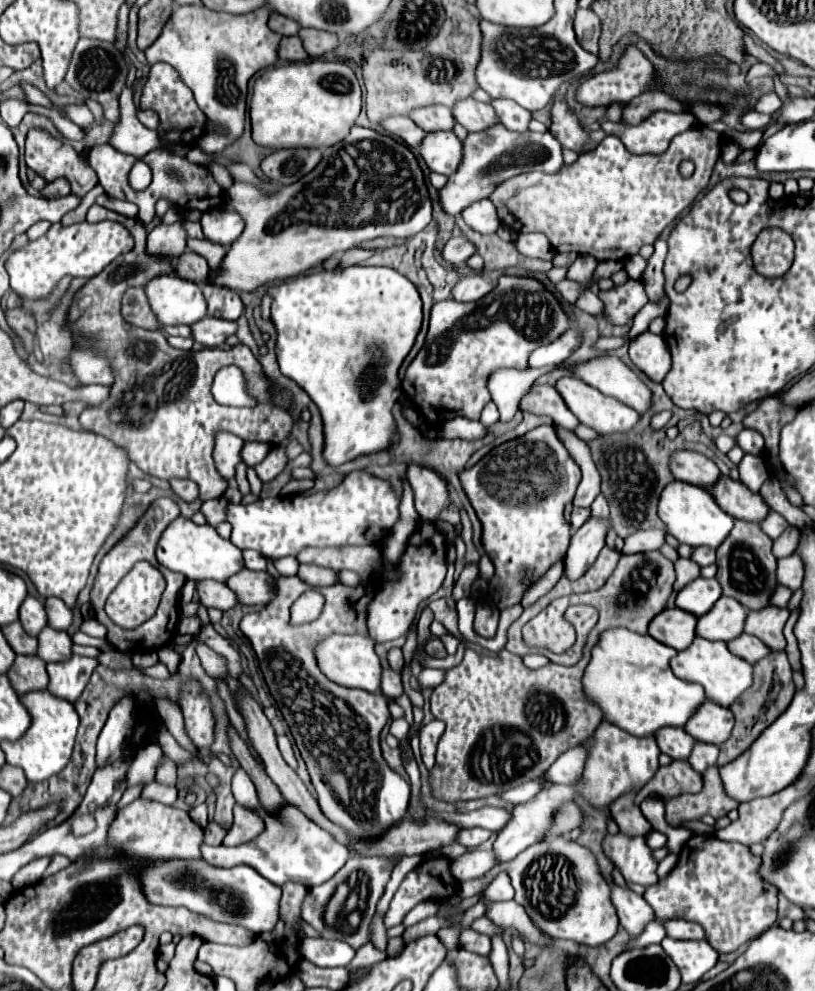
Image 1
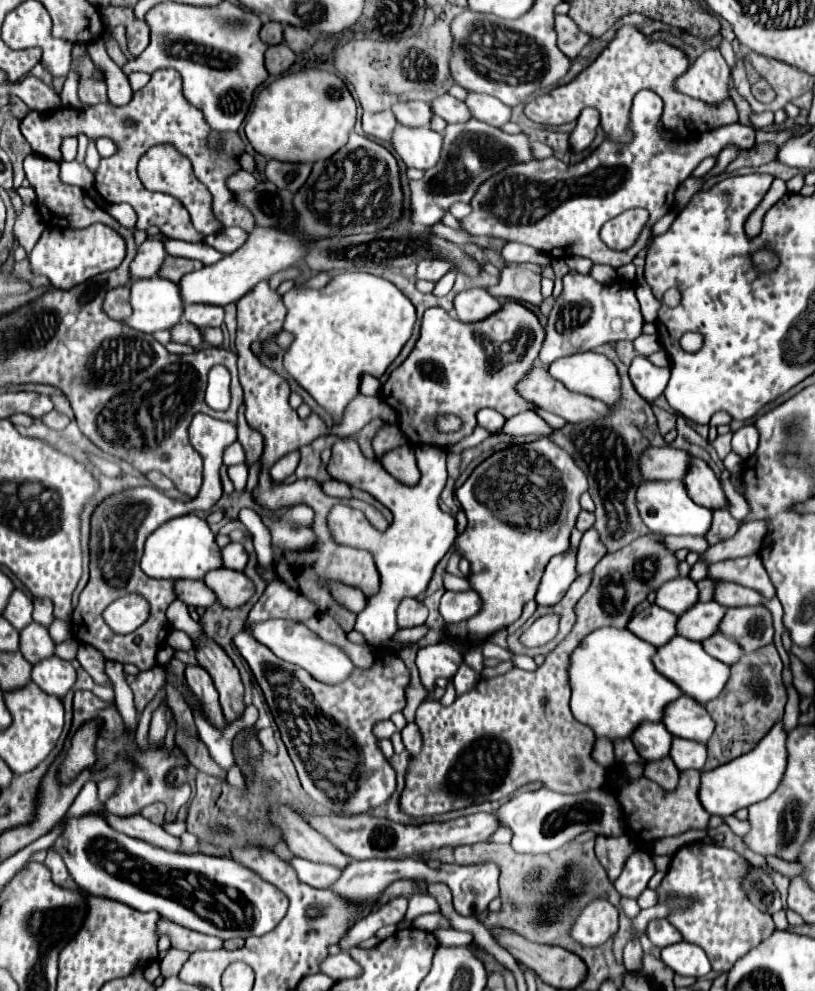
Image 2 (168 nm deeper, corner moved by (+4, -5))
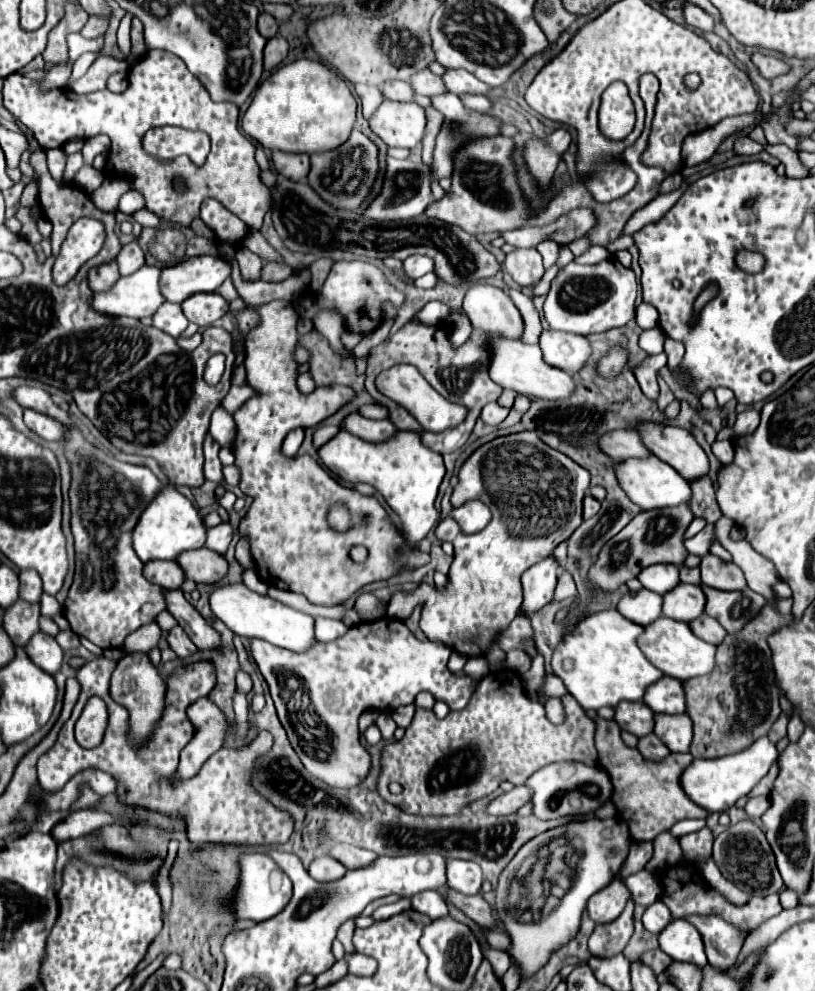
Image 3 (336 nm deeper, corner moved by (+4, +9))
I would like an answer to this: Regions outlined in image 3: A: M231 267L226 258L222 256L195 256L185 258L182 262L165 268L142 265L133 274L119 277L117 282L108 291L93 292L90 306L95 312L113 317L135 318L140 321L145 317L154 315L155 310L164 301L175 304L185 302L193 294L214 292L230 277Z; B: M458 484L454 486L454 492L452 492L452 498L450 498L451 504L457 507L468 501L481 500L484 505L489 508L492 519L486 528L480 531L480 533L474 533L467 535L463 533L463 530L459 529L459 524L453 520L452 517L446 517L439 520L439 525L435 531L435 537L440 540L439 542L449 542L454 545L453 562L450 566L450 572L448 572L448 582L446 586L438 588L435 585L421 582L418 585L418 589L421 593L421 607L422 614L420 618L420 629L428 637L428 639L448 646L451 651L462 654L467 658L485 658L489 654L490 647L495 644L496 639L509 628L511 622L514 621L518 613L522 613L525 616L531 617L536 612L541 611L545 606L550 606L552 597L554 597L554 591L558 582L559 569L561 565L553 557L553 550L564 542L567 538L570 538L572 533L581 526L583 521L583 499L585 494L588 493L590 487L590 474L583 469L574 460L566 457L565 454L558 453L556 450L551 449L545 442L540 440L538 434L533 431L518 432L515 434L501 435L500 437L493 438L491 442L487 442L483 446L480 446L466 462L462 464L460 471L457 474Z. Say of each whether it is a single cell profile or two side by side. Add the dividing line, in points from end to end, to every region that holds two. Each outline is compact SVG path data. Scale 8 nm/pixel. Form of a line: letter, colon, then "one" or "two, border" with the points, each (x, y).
A: two, border (161, 269), (158, 285), (164, 300)
B: two, border (551, 555), (531, 565), (520, 576), (522, 600), (518, 609), (519, 612)

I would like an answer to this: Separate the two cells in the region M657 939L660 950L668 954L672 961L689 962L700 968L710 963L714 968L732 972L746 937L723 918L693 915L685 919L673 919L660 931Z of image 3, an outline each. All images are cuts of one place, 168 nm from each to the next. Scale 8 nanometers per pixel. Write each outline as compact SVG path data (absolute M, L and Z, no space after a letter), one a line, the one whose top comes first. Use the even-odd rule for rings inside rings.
M693 915L685 920L700 932L710 965L732 972L745 945L745 935L720 917Z
M673 919L658 934L660 950L672 961L689 962L700 968L709 964L700 932L685 919Z

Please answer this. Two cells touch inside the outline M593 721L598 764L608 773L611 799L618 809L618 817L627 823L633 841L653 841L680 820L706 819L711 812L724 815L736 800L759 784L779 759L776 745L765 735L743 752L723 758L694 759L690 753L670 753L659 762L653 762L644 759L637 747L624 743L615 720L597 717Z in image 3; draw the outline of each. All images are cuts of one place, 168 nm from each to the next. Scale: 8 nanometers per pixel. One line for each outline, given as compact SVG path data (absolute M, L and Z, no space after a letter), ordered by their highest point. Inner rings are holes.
M597 717L593 721L595 725L595 747L599 758L598 764L608 773L612 786L611 799L618 809L618 817L627 823L633 841L653 841L658 834L664 833L664 830L670 831L670 828L680 820L706 819L708 817L709 812L700 806L696 806L681 788L682 771L694 761L692 754L670 753L659 762L653 762L644 759L637 747L628 747L624 743L621 737L621 729L615 720L604 720Z
M765 735L743 752L726 755L723 758L694 759L682 771L681 788L696 806L700 806L709 813L718 812L724 815L728 808L736 804L736 800L748 795L750 790L759 784L758 782L777 759L779 759L779 753L776 745L772 744Z

